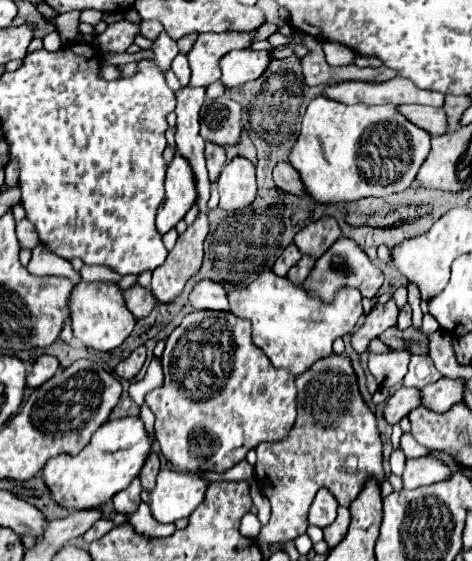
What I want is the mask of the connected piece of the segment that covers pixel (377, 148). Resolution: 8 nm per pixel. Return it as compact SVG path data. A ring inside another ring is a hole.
M318 95L306 109L300 135L290 151L290 163L298 169L308 195L320 203L354 201L360 197L388 197L412 185L420 165L430 153L428 131L406 119L396 105L366 107L364 103L344 105L326 95Z

